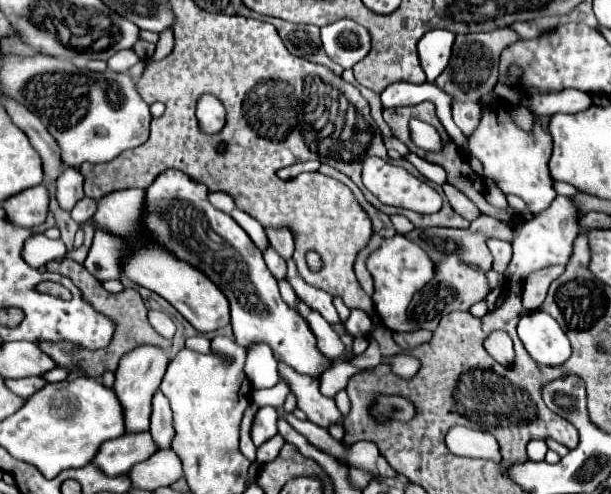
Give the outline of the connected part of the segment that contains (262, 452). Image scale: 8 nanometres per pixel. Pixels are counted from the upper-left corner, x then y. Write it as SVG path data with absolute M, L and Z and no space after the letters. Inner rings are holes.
M277 435L275 439L267 441L265 445L261 445L261 447L257 449L257 463L259 463L259 465L265 465L265 463L273 461L273 459L279 455L281 447L283 447L283 437L279 437L279 435Z

